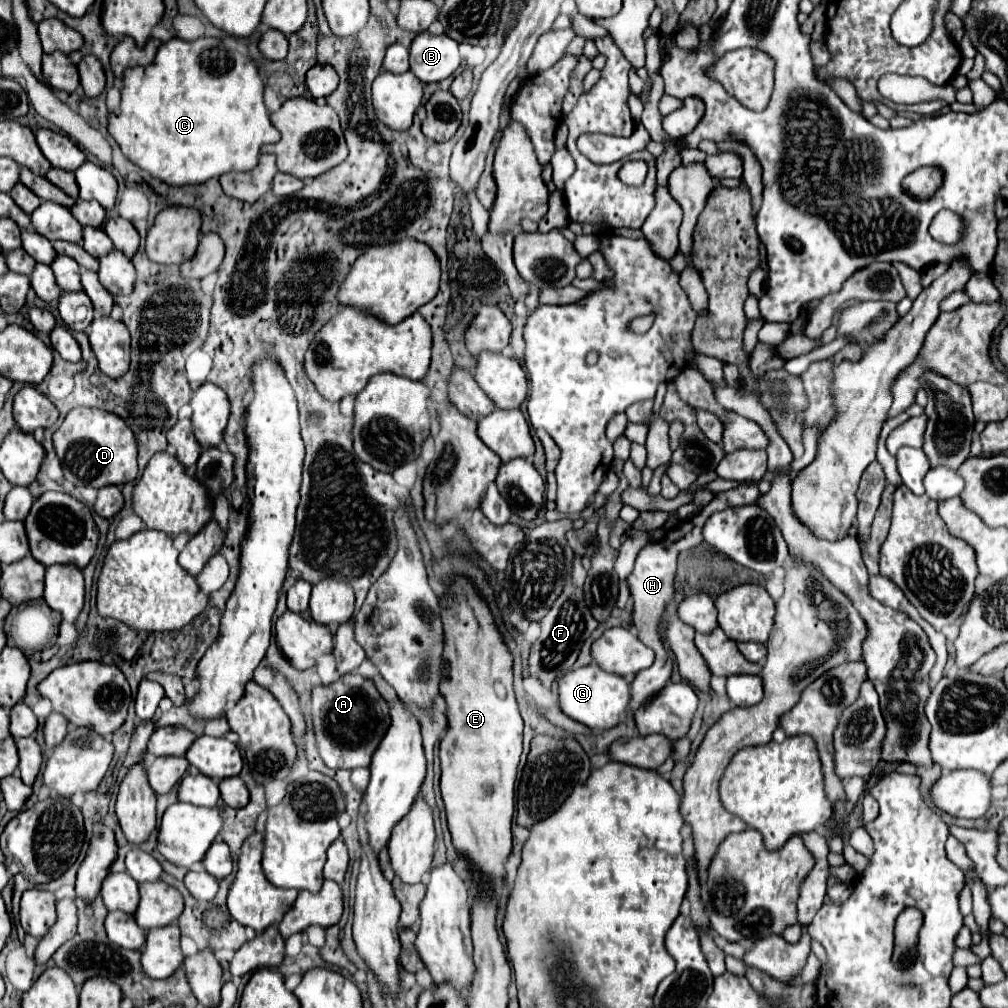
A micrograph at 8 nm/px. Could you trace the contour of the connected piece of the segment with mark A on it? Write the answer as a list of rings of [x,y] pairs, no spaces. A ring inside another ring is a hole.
[[[350,672],[330,686],[318,686],[312,692],[312,722],[318,750],[328,768],[360,768],[370,766],[372,752],[390,726],[388,704],[376,690],[374,682]]]

